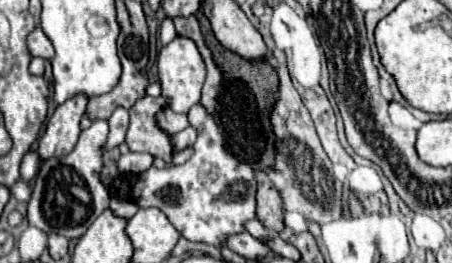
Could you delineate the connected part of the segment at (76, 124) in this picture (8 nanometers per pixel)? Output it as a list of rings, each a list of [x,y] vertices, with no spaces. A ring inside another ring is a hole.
[[[76,94],[56,108],[52,118],[48,120],[44,136],[38,142],[38,154],[42,160],[72,152],[80,134],[80,118],[86,110],[86,104],[86,94]]]

